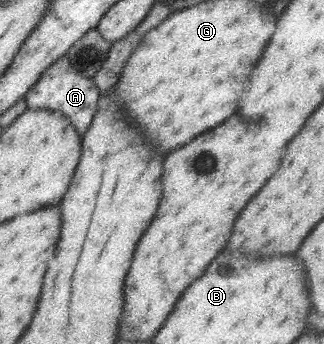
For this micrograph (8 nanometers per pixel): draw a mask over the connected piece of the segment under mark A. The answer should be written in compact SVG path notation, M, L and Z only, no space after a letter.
M64 54L58 60L54 60L48 68L45 68L44 72L41 72L40 78L36 80L33 88L30 88L23 98L28 110L57 111L72 124L81 136L86 132L88 124L92 122L92 116L96 112L96 104L98 104L100 96L98 88L93 83L91 78L72 70L68 56Z

